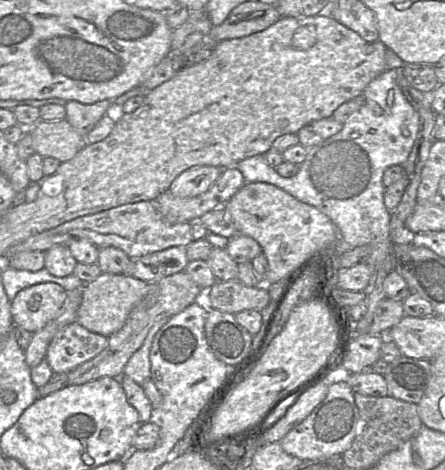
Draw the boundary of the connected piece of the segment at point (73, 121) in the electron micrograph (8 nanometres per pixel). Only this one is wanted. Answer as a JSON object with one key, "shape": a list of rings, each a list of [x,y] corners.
{"shape":[[[102,100],[94,104],[82,104],[67,101],[65,105],[66,120],[81,136],[85,137],[107,113],[112,101]]]}

